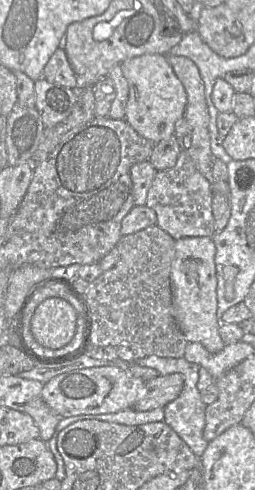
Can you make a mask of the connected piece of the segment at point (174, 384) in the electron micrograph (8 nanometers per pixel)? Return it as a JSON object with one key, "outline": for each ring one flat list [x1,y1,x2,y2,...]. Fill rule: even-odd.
{"outline":[[178,373,160,375,145,382,143,395,130,409,144,412,164,408,180,395,184,386,184,378]]}

